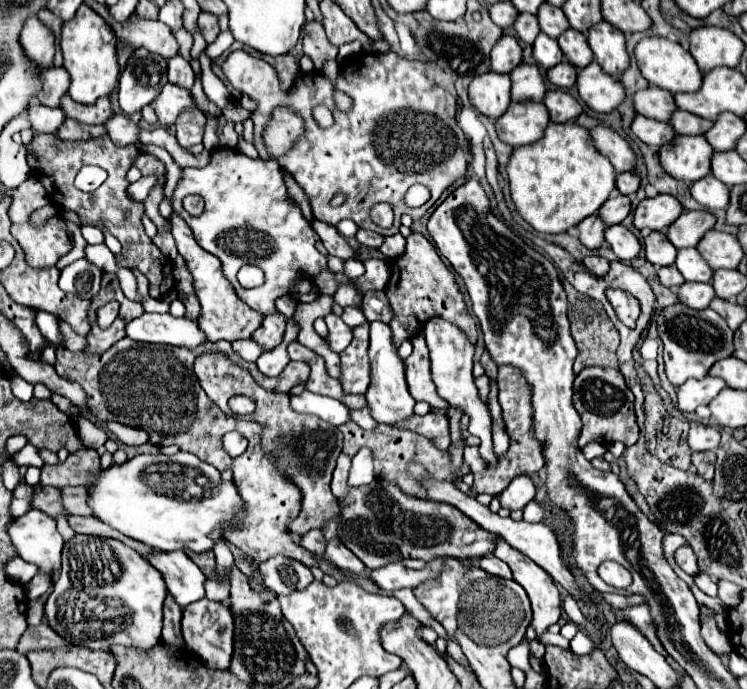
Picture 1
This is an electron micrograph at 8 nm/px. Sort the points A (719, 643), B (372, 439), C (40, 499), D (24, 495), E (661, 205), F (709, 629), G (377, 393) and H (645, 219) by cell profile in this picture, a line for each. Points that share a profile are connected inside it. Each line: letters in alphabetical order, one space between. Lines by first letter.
A F
B
C
D
E H
G

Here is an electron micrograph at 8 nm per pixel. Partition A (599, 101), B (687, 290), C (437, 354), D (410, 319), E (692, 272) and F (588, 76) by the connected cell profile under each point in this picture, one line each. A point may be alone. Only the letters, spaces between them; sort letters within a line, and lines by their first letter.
A F
B
C
D
E

